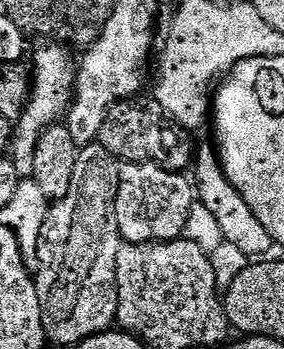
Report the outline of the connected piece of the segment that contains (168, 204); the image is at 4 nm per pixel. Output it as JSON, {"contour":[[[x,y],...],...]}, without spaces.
{"contour":[[[120,164],[120,179],[123,189],[119,189],[119,207],[116,209],[120,235],[124,242],[133,245],[150,245],[178,241],[183,237],[185,223],[189,223],[189,211],[197,203],[195,186],[182,172],[171,173],[169,170],[155,164]]]}

